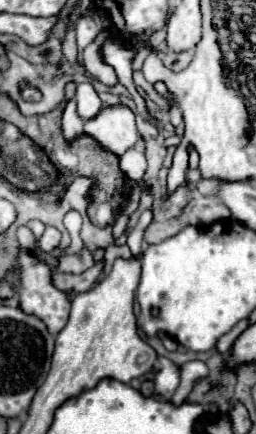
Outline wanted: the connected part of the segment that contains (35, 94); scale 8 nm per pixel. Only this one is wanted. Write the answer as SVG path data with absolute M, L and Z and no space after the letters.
M24 83L24 85L20 85L20 97L24 101L40 101L42 93L40 93L38 87L32 87L30 83Z

